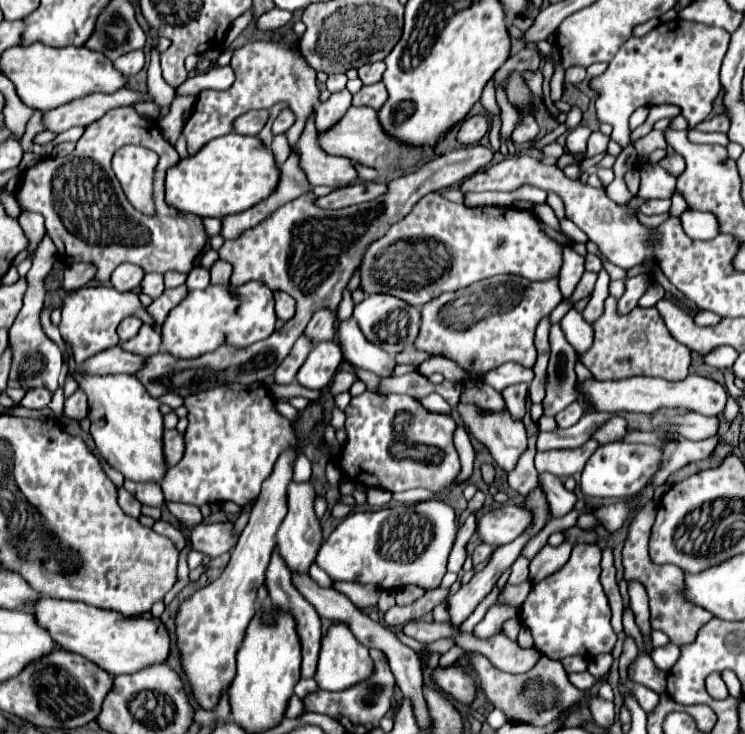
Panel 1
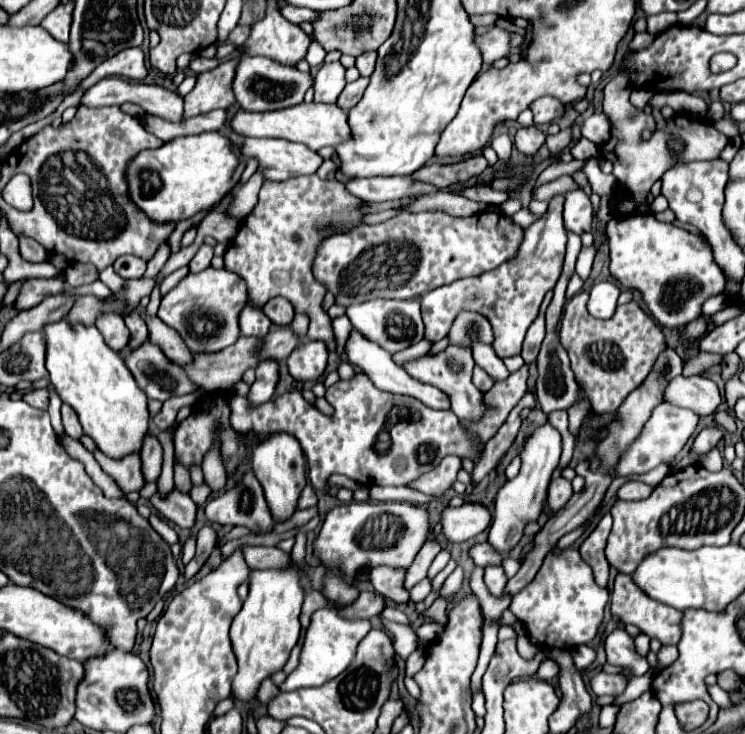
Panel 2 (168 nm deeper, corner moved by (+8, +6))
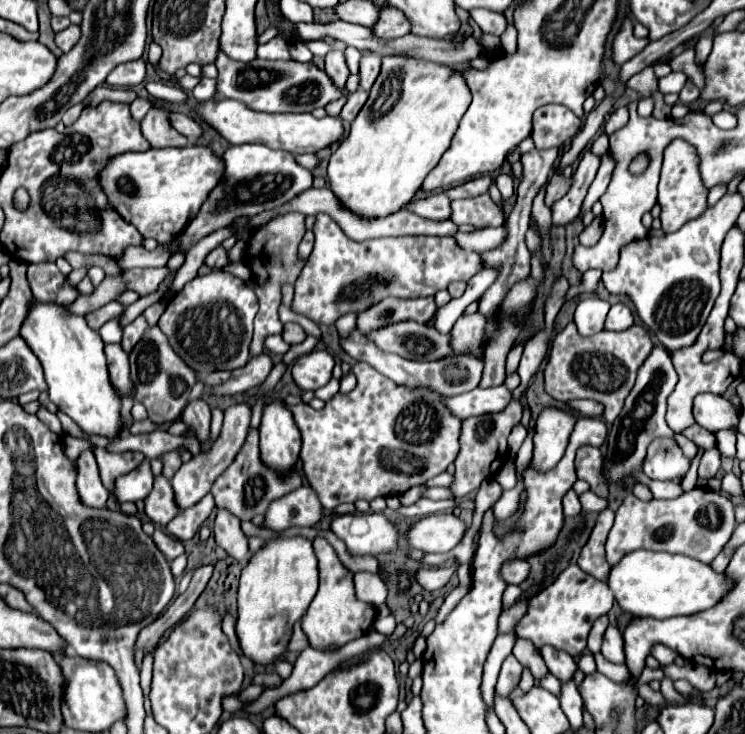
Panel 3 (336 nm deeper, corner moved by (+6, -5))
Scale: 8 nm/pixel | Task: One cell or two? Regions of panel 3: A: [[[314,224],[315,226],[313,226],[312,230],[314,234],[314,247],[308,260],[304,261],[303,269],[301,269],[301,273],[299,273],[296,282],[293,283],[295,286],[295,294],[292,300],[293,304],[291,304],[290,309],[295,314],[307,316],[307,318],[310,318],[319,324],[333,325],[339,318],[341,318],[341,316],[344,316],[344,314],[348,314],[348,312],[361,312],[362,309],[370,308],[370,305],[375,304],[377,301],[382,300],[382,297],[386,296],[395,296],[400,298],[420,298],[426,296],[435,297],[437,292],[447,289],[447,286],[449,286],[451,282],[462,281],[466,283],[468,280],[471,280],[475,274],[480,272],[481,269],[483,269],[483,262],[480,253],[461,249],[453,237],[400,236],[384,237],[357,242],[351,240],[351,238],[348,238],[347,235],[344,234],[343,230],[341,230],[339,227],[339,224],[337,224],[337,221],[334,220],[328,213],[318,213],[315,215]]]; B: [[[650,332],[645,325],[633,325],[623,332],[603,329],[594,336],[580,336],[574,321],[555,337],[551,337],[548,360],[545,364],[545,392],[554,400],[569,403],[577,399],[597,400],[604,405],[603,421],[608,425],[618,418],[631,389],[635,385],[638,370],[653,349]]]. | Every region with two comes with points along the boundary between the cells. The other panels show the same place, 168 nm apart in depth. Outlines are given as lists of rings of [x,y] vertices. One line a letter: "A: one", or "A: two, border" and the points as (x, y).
A: one
B: one

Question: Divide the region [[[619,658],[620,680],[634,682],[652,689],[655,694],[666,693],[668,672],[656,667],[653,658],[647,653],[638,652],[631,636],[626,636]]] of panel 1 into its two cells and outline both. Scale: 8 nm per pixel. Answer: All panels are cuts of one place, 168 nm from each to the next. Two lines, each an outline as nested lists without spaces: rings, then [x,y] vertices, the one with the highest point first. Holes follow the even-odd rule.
[[[626,636],[624,641],[618,669],[620,680],[628,681],[627,667],[631,666],[631,663],[634,663],[634,659],[637,658],[638,647],[631,636]]]
[[[638,652],[634,663],[627,667],[628,681],[652,689],[655,694],[666,693],[668,672],[656,667],[653,658],[647,653]]]

